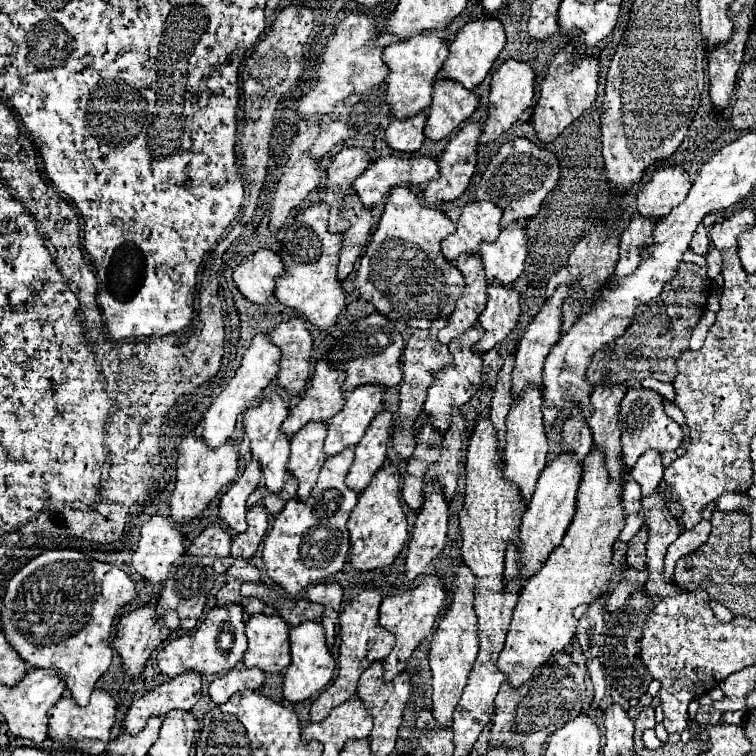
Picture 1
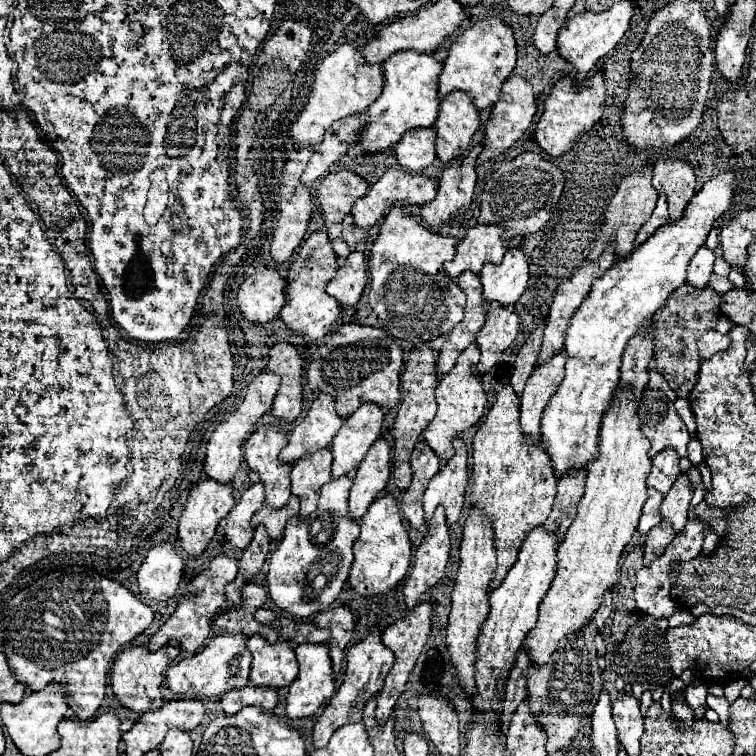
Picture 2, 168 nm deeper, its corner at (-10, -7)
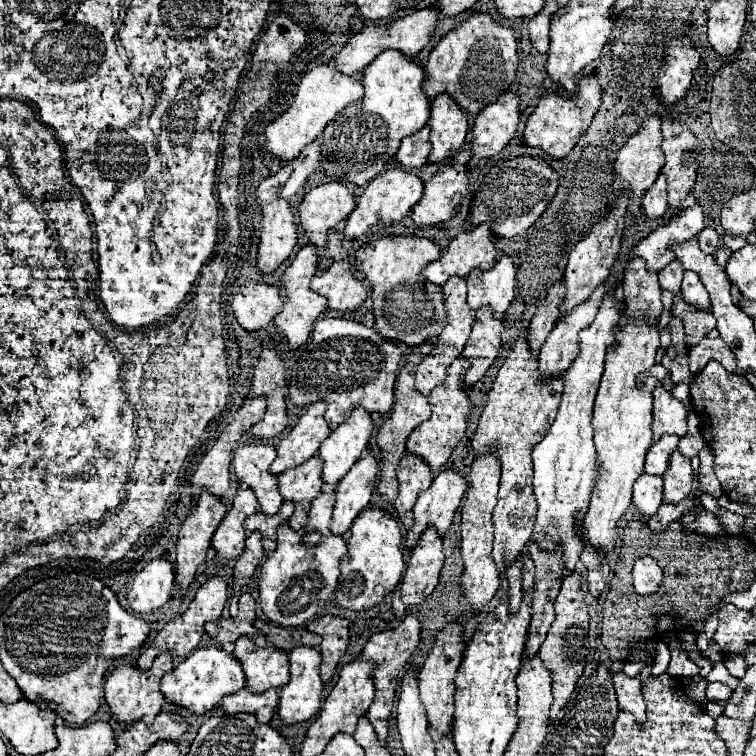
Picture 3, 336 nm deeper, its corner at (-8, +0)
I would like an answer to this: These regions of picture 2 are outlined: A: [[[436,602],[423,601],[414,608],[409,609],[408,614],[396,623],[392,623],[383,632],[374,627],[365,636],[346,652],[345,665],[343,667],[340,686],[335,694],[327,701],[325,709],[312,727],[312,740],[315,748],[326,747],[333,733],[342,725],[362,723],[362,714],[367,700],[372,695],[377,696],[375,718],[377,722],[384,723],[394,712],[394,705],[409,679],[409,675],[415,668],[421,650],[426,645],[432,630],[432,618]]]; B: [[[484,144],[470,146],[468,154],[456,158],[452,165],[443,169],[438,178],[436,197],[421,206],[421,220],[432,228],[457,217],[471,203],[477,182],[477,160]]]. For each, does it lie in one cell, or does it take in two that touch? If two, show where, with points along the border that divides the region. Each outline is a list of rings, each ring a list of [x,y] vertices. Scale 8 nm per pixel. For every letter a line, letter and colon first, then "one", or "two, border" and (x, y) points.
A: two, border (382, 632), (381, 640), (394, 653), (395, 660), (384, 677), (382, 687), (378, 693)
B: one

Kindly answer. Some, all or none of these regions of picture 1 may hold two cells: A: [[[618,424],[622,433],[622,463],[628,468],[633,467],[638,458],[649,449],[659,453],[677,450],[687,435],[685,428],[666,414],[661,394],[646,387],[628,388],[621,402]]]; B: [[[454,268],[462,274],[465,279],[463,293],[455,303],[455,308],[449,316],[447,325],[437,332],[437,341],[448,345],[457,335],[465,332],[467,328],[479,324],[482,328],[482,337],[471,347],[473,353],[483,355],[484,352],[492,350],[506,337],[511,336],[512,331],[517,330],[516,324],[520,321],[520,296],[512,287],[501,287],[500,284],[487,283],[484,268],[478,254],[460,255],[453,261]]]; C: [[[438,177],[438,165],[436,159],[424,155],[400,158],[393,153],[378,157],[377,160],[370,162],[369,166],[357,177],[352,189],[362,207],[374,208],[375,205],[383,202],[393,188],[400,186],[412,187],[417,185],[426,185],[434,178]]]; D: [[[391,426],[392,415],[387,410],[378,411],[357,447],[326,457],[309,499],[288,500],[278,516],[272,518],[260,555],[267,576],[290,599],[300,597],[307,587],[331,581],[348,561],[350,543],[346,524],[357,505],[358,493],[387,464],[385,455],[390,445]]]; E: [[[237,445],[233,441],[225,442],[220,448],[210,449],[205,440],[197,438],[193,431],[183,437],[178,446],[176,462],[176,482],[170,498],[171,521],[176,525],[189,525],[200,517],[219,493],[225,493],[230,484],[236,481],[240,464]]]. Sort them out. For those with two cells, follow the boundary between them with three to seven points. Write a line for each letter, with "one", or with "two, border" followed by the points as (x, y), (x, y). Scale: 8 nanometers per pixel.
A: one
B: two, border (488, 283), (486, 286), (486, 303), (478, 314), (478, 323)
C: one
D: two, border (354, 447), (353, 460), (344, 477), (344, 483), (357, 493)
E: one

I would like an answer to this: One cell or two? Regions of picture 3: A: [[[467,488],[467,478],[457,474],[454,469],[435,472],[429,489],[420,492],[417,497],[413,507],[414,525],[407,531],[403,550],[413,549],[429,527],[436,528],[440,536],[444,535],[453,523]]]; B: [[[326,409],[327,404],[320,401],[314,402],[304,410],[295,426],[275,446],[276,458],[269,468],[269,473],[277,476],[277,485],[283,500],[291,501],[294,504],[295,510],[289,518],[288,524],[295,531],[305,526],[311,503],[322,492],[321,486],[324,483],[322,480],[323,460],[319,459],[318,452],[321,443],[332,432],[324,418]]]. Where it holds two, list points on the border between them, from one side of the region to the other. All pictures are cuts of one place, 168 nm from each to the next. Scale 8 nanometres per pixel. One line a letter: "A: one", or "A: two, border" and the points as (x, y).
A: one
B: two, border (317, 455), (283, 471), (277, 476)

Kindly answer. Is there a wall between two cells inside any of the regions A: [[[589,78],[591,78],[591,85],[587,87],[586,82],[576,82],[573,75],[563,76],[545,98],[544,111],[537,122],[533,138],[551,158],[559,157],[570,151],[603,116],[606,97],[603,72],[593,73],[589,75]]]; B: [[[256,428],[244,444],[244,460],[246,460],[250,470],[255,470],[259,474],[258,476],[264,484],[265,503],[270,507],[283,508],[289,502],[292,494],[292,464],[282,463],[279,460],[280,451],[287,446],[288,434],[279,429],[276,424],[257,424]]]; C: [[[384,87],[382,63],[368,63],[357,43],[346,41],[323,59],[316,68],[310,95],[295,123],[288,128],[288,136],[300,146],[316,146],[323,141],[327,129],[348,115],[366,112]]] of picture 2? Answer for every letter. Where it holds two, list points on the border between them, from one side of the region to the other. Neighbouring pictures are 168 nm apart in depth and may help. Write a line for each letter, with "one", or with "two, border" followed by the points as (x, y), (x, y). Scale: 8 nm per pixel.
A: one
B: one
C: one

